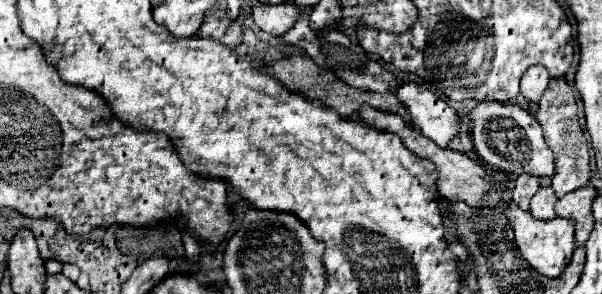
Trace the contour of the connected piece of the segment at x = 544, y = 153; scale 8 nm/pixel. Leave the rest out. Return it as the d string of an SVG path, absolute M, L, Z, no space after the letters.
M480 102L470 112L472 122L472 140L480 160L492 168L504 170L508 174L530 174L530 176L554 176L554 152L544 142L540 124L530 116L528 110L518 104L500 104L500 102Z

